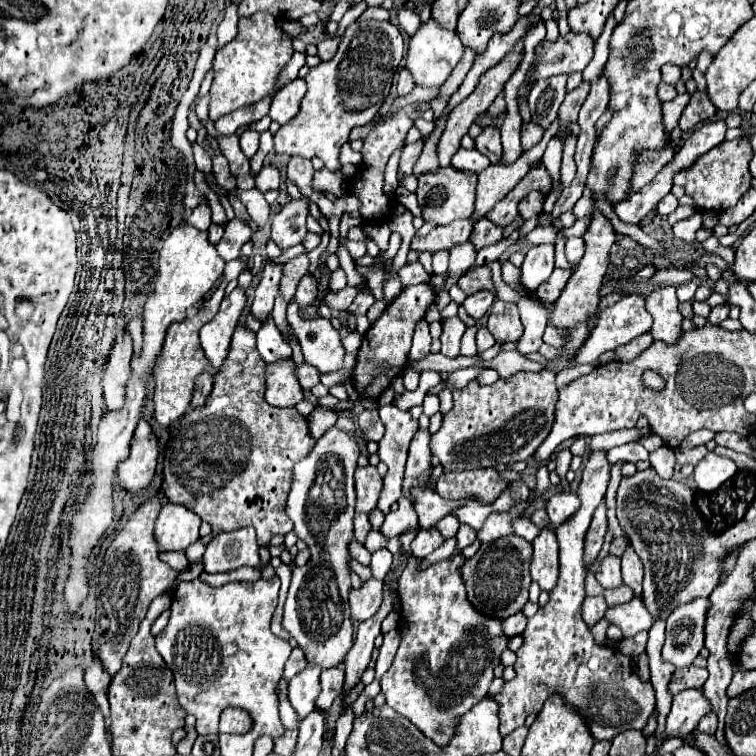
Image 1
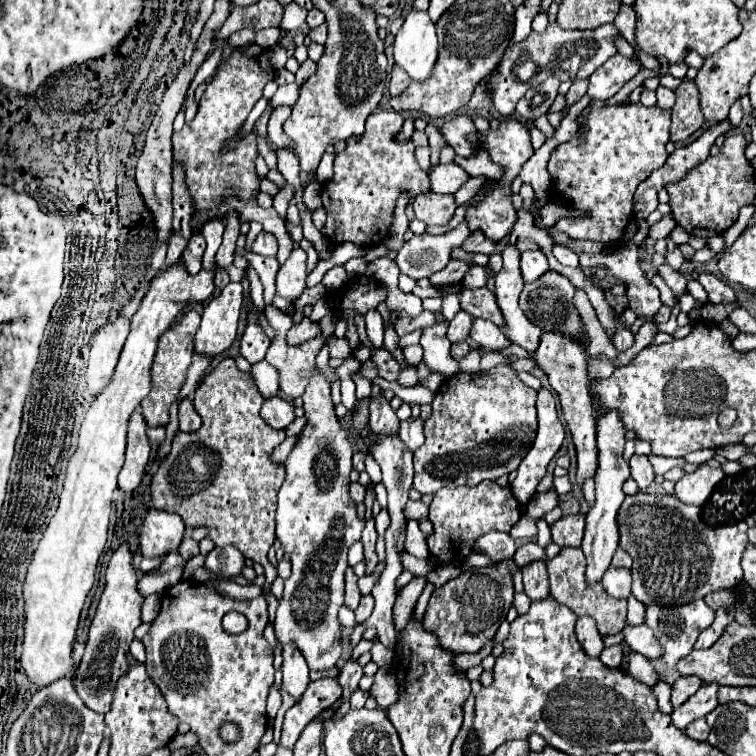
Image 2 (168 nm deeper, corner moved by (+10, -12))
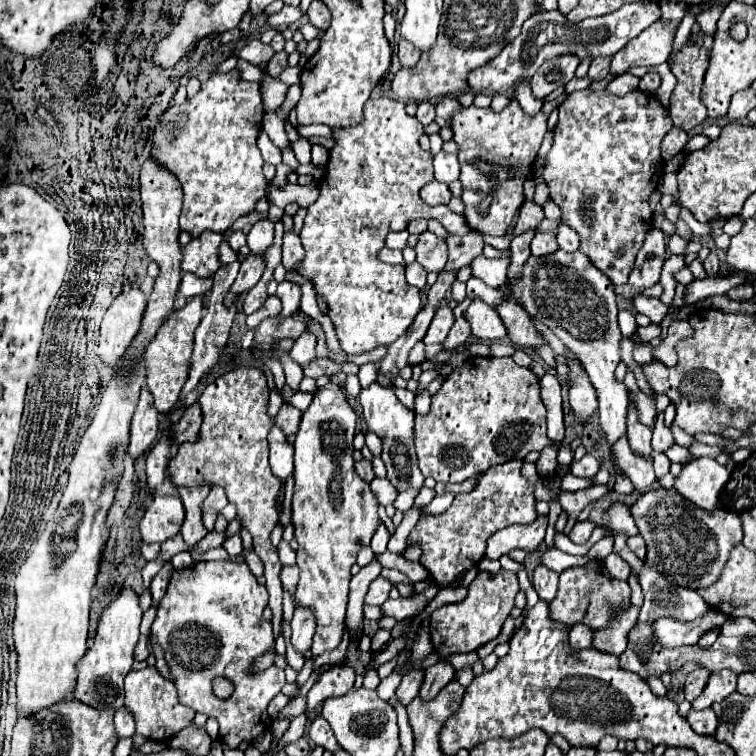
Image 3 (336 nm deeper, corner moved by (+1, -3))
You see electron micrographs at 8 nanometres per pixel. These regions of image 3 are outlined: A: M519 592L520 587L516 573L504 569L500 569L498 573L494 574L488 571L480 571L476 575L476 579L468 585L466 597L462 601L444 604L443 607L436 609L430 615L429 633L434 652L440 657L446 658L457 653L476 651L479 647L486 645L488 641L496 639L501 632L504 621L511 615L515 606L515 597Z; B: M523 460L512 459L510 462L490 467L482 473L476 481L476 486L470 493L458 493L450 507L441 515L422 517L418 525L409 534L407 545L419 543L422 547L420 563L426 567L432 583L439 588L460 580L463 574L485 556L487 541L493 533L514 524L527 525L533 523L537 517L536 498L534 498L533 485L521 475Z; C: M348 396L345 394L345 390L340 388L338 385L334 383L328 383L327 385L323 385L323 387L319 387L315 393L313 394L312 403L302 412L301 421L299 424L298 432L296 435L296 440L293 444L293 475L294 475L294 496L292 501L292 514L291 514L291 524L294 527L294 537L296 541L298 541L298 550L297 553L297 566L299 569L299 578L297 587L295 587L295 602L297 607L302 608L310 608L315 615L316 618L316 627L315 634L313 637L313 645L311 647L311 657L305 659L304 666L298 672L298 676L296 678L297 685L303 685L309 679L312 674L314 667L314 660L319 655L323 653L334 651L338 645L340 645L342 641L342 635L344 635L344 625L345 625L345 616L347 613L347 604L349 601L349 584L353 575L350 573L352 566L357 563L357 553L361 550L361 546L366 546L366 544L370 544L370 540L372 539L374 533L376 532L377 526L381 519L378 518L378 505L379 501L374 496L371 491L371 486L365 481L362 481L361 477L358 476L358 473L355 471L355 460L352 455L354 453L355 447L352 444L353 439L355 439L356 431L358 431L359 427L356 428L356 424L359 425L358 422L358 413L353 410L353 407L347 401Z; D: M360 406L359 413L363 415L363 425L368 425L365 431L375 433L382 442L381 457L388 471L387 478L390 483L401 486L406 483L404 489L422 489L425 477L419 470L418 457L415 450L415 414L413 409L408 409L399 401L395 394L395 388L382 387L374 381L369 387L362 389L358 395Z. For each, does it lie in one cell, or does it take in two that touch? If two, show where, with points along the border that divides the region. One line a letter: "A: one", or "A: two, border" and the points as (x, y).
A: one
B: one
C: one
D: one

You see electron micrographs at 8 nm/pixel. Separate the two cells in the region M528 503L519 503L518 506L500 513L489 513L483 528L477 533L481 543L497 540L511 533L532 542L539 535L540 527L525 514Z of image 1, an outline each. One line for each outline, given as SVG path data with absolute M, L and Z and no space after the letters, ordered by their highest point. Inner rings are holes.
M519 503L518 506L511 508L508 511L500 513L489 513L483 528L477 533L477 538L481 543L497 540L503 536L511 535L511 519L525 513L528 503Z
M525 513L517 515L517 517L512 517L510 525L513 534L529 542L532 542L540 532L540 527L535 525L530 520L530 516L527 516Z

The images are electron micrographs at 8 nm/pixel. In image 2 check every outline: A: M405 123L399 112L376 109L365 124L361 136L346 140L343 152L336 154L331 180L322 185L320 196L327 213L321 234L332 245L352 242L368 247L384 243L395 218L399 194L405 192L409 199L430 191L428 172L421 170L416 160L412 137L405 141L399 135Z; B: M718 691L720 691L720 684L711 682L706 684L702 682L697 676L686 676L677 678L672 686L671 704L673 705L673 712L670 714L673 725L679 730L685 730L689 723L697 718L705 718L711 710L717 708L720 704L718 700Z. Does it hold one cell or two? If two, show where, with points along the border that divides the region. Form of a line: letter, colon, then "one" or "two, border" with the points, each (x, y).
A: one
B: two, border (703, 682), (688, 699), (678, 707), (673, 708)

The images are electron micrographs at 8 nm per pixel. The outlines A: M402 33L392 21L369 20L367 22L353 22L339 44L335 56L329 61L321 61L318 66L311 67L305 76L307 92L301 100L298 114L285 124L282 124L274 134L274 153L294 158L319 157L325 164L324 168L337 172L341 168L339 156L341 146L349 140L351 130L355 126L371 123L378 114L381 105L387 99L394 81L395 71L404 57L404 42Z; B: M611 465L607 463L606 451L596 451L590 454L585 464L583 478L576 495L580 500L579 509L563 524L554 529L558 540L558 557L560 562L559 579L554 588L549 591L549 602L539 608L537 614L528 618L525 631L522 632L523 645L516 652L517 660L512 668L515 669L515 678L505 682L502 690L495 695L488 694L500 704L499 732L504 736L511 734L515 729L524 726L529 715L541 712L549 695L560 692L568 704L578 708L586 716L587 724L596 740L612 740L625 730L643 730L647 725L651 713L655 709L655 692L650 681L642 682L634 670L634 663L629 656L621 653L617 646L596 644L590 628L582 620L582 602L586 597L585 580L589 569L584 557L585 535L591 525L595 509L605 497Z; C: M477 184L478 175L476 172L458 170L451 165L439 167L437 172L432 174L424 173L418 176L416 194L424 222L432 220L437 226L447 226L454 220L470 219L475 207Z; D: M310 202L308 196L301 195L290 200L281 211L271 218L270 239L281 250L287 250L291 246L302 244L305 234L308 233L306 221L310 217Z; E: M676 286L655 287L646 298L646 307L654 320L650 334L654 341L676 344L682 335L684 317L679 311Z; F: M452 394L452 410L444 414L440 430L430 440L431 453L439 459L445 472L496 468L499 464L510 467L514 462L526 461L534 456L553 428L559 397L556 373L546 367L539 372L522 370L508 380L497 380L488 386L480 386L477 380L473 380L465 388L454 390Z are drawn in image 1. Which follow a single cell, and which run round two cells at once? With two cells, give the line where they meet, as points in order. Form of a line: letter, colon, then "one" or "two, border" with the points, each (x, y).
A: one
B: one
C: one
D: one
E: one
F: one

